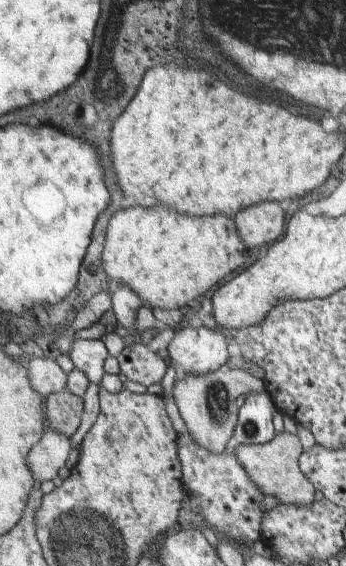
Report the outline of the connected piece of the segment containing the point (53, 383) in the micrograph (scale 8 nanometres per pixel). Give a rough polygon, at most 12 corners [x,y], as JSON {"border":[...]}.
{"border":[[56,360],[27,361],[31,387],[45,399],[66,389]]}

